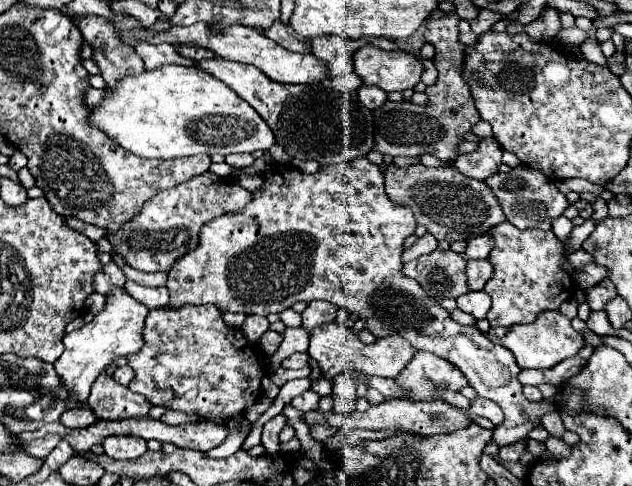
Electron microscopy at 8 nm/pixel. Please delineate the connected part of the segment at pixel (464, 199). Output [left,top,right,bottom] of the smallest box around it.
[383,164,505,240]

